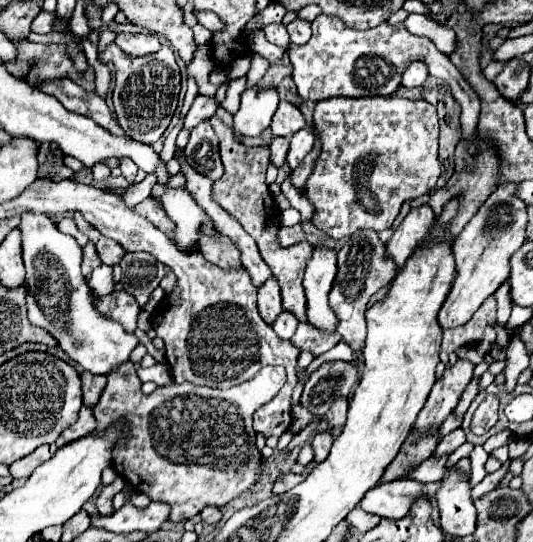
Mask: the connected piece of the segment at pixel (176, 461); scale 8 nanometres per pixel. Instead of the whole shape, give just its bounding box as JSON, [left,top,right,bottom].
[92,362,286,522]

